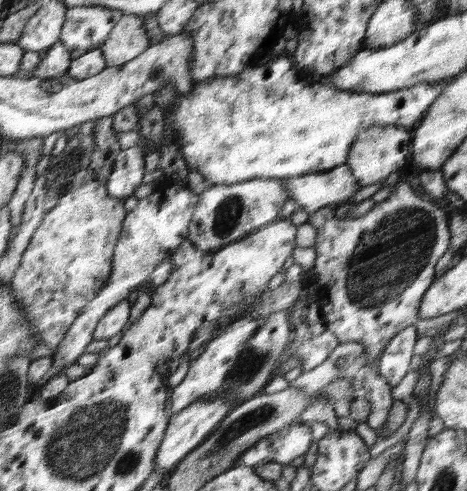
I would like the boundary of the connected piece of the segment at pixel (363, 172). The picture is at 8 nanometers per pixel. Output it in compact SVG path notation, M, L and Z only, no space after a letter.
M375 124L367 129L362 129L356 139L356 146L352 146L352 158L347 158L351 174L355 182L361 187L377 183L382 178L386 179L396 168L402 168L408 158L412 156L410 134L406 128L396 128L396 125Z

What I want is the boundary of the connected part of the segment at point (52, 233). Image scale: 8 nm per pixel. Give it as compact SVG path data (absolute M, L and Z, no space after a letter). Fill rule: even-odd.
M96 178L84 188L66 192L60 205L50 212L30 243L22 266L14 277L14 297L25 304L27 318L34 322L35 334L54 350L61 345L87 306L110 283L112 273L115 272L116 247L119 245L128 214L126 198L112 197L109 194L108 180Z

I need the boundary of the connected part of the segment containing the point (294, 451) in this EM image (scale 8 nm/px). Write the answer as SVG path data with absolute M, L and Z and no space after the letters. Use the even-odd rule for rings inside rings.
M292 423L255 442L239 456L237 465L253 467L264 461L281 465L299 463L312 441L310 424Z

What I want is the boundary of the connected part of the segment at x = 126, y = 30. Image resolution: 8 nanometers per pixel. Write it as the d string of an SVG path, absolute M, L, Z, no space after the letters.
M124 15L101 48L109 67L127 65L151 48L147 22L140 15Z

